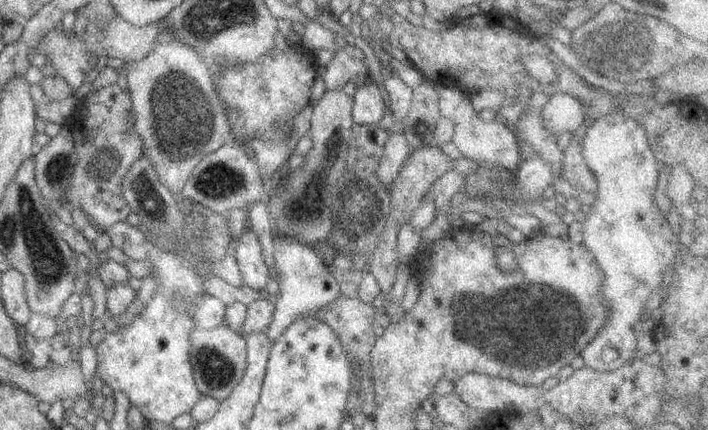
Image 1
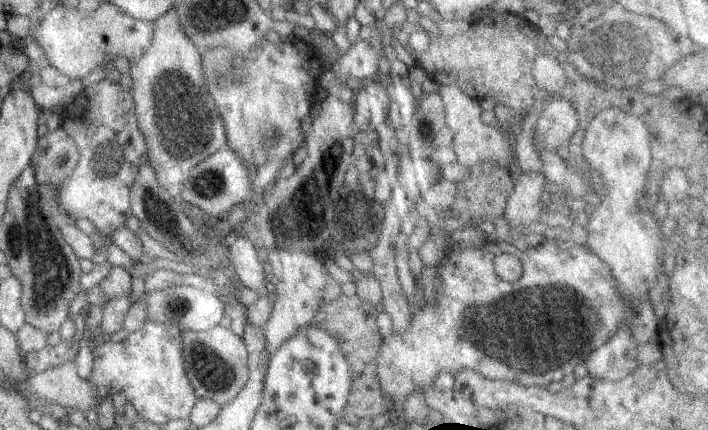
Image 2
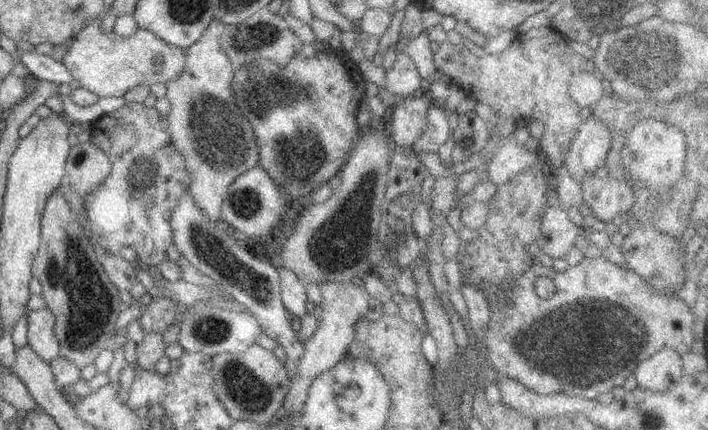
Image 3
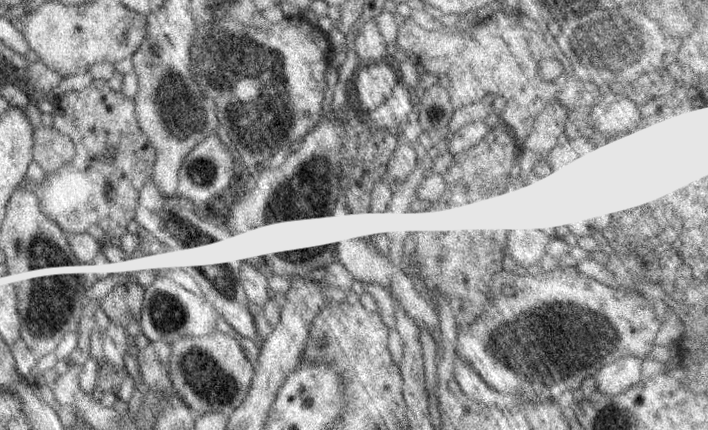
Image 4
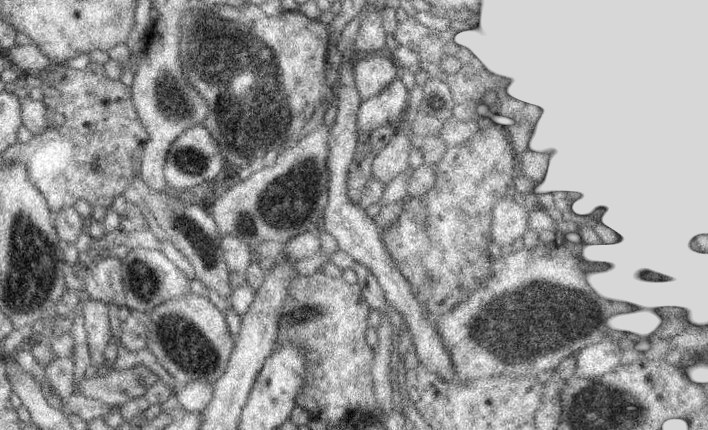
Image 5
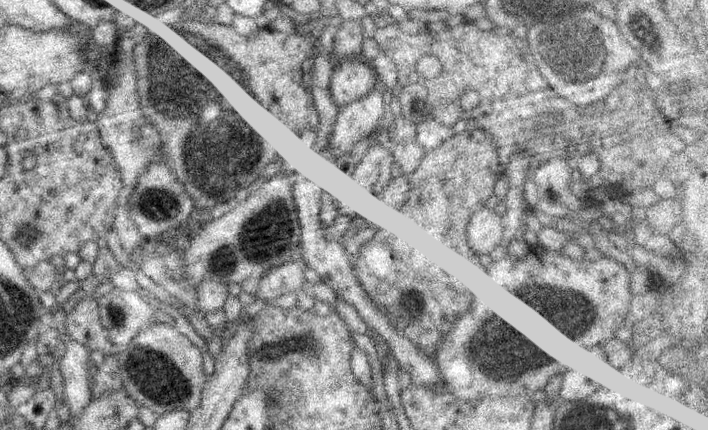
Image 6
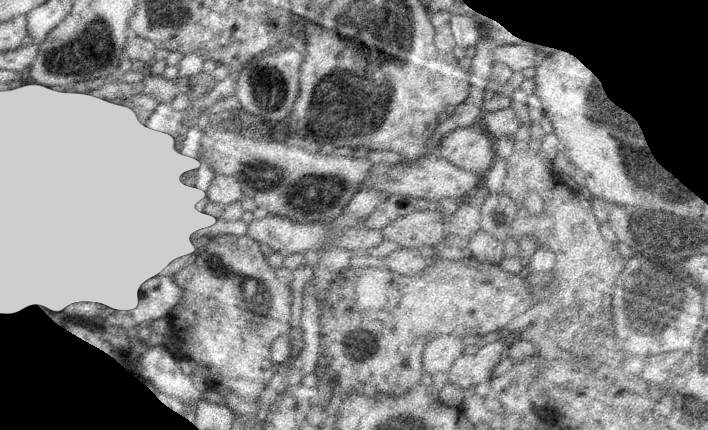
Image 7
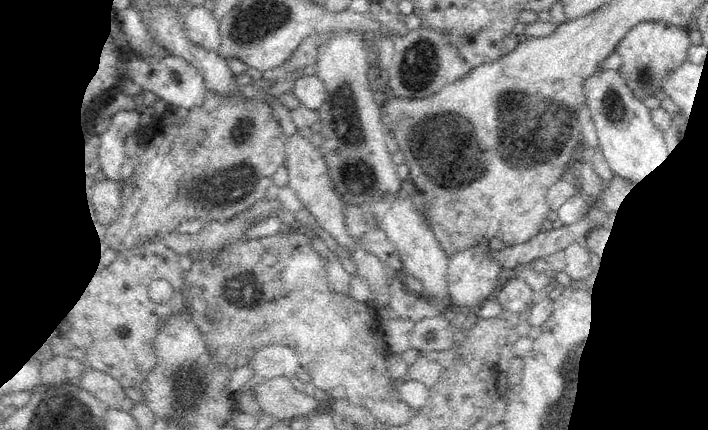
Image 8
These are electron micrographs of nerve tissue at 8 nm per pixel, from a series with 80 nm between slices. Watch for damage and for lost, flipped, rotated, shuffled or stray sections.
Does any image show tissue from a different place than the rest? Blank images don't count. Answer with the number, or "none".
none

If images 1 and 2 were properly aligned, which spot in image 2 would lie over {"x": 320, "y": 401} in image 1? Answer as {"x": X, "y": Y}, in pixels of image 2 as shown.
{"x": 322, "y": 402}

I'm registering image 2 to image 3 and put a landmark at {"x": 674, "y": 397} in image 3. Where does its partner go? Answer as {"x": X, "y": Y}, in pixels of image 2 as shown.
{"x": 627, "y": 390}

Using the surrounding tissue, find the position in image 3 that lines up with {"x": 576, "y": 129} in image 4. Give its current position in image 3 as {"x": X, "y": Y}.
{"x": 617, "y": 165}

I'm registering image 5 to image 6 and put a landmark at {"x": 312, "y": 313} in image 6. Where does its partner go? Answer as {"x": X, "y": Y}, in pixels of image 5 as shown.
{"x": 335, "y": 283}

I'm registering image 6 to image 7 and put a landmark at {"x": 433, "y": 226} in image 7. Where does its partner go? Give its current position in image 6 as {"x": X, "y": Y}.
{"x": 383, "y": 157}

